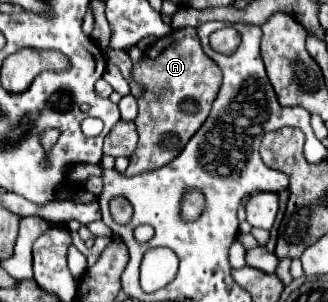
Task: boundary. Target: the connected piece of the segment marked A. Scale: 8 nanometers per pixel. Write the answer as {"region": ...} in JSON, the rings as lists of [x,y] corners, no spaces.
{"region":[[[195,28],[173,30],[169,36],[155,40],[143,60],[133,68],[133,76],[145,86],[145,94],[139,98],[139,114],[135,118],[139,144],[129,158],[127,176],[155,170],[179,156],[189,138],[209,116],[211,102],[221,86],[221,70],[201,50]]]}

